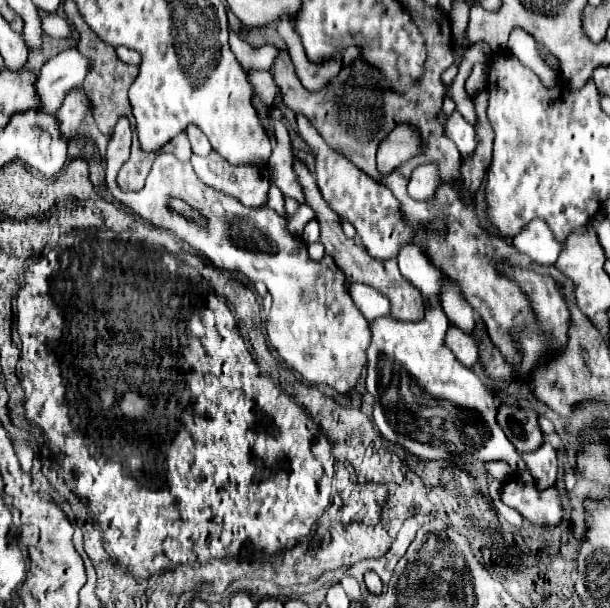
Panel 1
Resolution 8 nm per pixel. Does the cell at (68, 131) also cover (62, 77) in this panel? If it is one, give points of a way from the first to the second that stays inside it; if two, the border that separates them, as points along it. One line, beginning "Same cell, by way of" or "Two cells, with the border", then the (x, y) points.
Two cells, with the border (57, 113), (57, 111), (60, 109), (60, 106), (62, 105), (63, 97), (66, 97), (67, 93), (71, 92), (71, 89), (81, 87)

